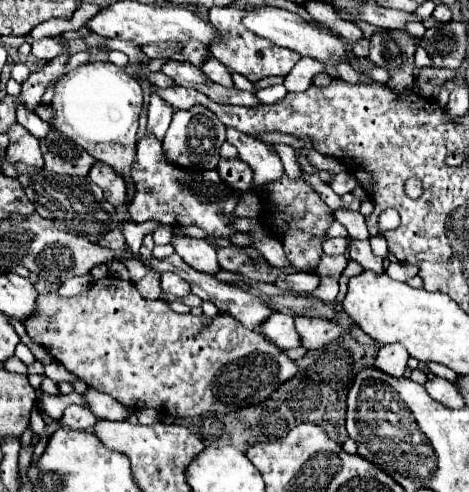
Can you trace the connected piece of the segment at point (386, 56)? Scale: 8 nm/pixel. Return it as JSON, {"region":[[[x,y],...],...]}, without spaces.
{"region":[[[396,29],[396,39],[390,33],[372,33],[370,39],[370,55],[378,67],[390,71],[392,79],[388,87],[396,91],[412,89],[412,69],[414,69],[414,53],[418,49],[418,39],[408,31]]]}

